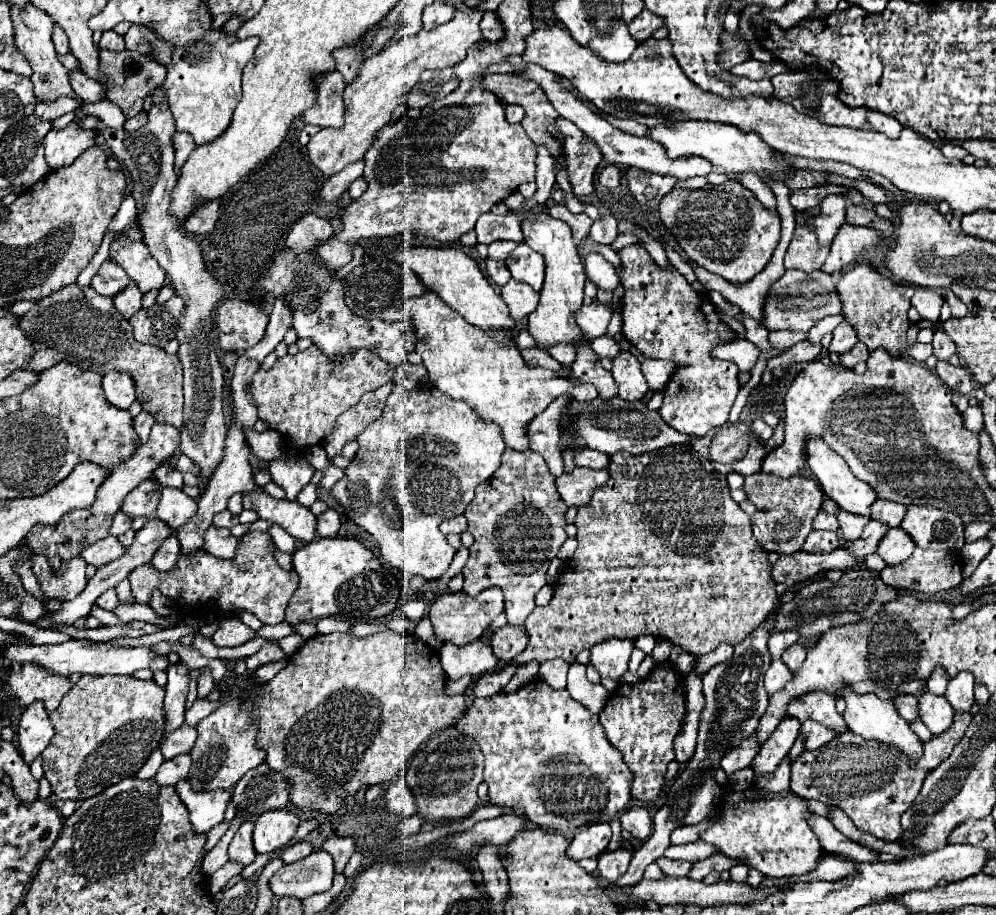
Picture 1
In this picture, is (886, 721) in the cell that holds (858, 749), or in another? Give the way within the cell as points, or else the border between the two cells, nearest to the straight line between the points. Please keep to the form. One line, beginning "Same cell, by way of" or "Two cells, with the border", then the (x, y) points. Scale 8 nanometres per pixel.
Two cells, with the border (848, 731), (862, 736), (862, 739), (875, 739), (884, 745), (898, 748), (898, 751), (902, 751), (911, 762), (921, 759), (923, 744)

